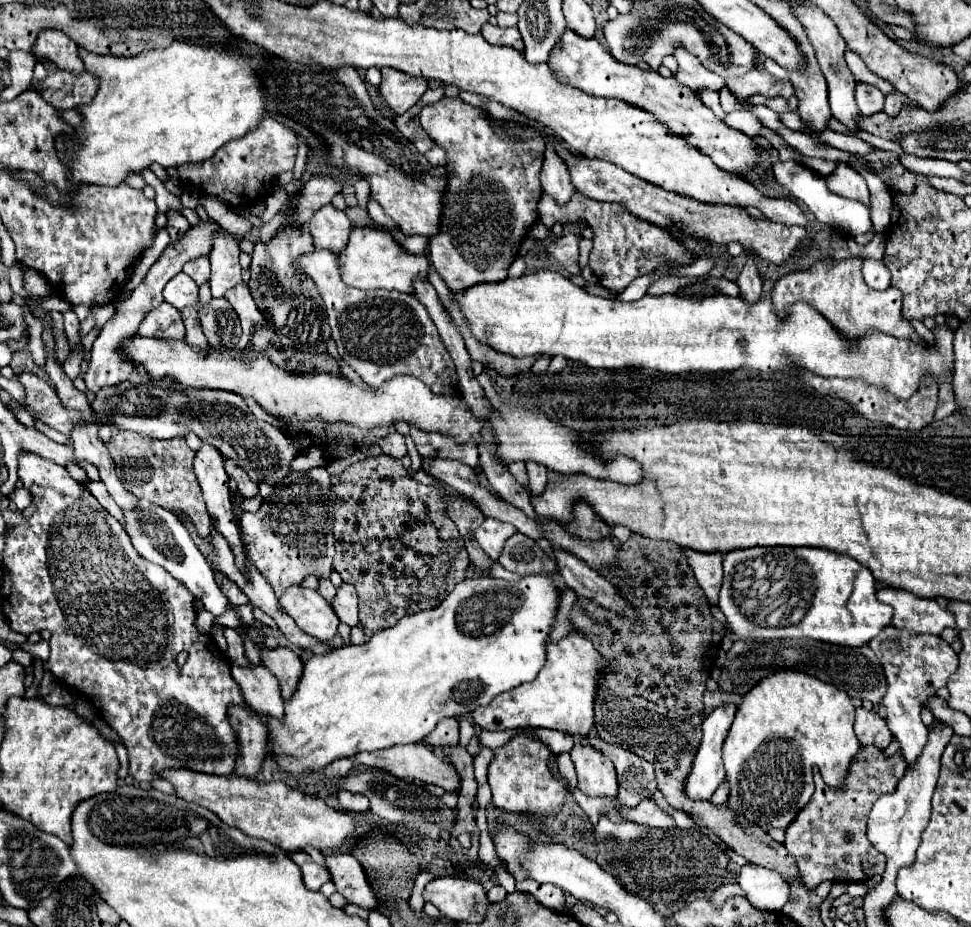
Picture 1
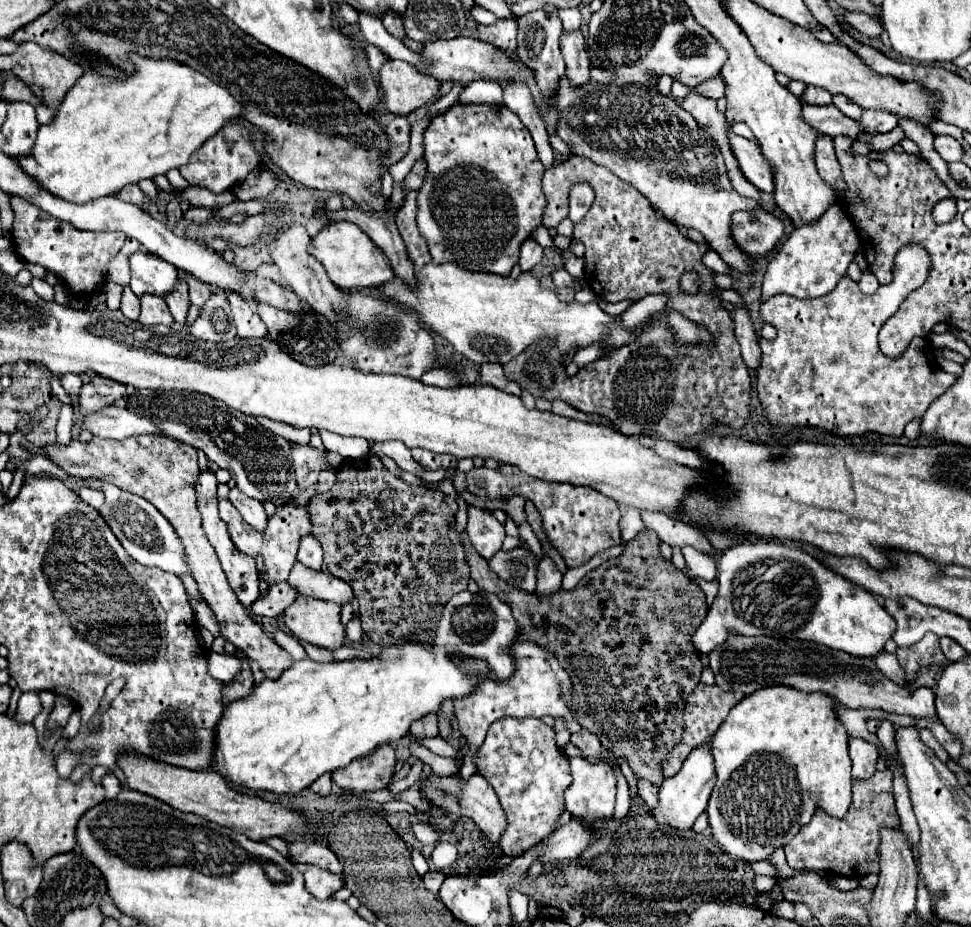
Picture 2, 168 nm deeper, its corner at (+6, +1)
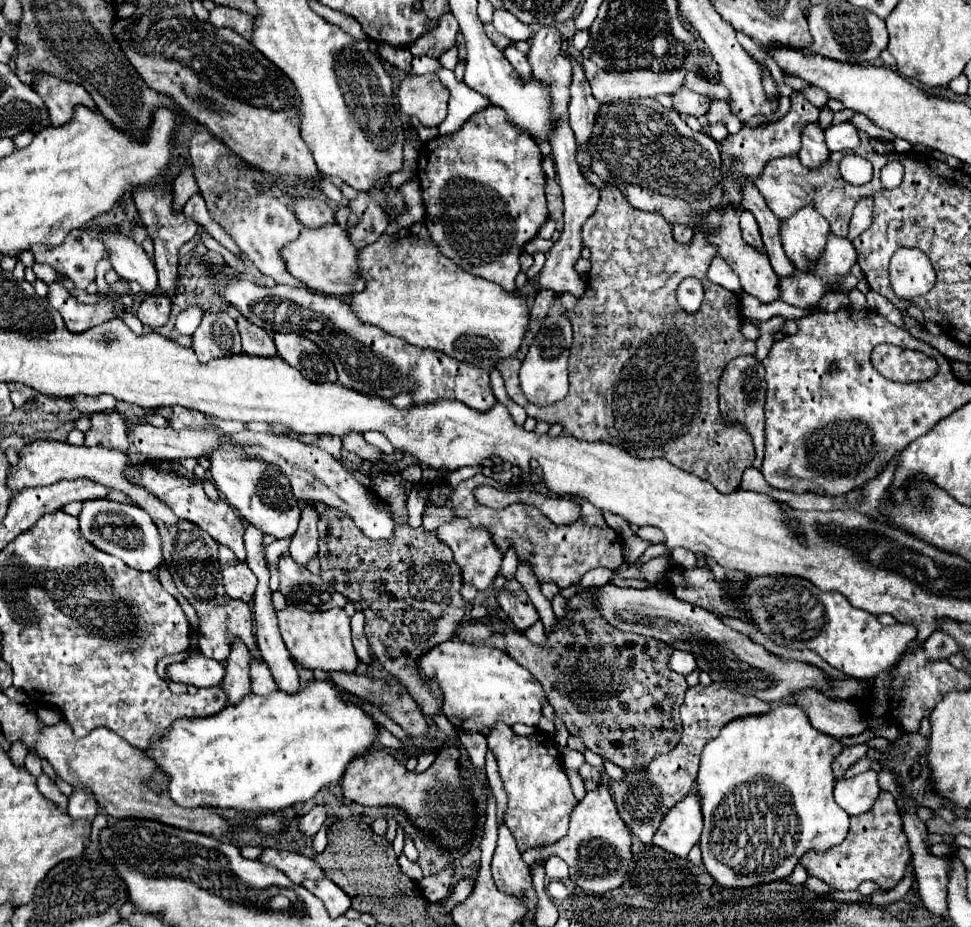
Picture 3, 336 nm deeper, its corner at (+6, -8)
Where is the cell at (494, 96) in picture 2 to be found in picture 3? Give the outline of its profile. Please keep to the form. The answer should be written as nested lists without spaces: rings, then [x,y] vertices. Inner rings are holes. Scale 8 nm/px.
[[[439,69],[437,75],[445,83],[445,87],[451,91],[449,115],[439,125],[439,133],[441,135],[449,135],[449,133],[455,133],[455,129],[461,129],[459,125],[465,125],[465,121],[473,113],[485,109],[489,105],[489,101],[485,97],[481,97],[481,93],[473,93],[473,89],[469,89],[465,83],[457,83],[453,71]]]

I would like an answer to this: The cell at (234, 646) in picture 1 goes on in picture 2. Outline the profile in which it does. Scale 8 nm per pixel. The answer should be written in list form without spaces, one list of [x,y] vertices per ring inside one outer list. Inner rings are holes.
[[[189,596],[189,602],[191,602],[191,608],[193,608],[197,624],[201,624],[203,628],[207,628],[213,636],[221,636],[221,628],[217,624],[217,618],[213,616],[213,610],[205,604],[205,600]]]

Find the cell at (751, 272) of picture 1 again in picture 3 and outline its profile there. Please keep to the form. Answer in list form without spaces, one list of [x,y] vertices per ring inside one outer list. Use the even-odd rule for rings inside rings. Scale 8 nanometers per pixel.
[[[743,355],[739,359],[729,361],[729,365],[725,367],[721,381],[719,381],[719,409],[721,415],[725,419],[725,423],[739,423],[745,427],[745,431],[751,435],[753,439],[753,447],[755,447],[755,461],[753,467],[761,467],[763,461],[763,449],[765,449],[765,435],[763,435],[763,425],[765,425],[765,417],[763,417],[763,407],[765,407],[765,369],[763,365],[751,357],[751,355]]]

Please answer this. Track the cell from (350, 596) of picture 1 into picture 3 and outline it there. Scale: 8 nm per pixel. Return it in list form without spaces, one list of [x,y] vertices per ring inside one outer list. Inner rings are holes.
[[[283,553],[277,563],[279,569],[279,591],[289,605],[305,611],[327,611],[333,607],[345,607],[347,599],[333,587],[319,581],[317,575],[309,573],[307,567],[297,565],[289,553]]]

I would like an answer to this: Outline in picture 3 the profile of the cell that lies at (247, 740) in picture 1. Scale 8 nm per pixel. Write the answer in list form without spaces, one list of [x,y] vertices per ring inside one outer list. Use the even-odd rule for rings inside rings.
[[[235,639],[231,645],[231,655],[227,659],[225,667],[225,681],[221,683],[223,691],[227,693],[229,703],[239,703],[245,695],[251,691],[251,681],[249,681],[249,661],[251,653],[245,647],[241,639]]]

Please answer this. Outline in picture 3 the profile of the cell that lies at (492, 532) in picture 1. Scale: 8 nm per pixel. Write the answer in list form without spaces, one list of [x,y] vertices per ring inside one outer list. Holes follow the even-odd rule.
[[[455,519],[437,529],[437,539],[453,551],[453,561],[461,567],[463,583],[473,585],[477,591],[485,591],[493,583],[493,579],[501,567],[503,555],[501,555],[501,551],[497,551],[491,535],[485,529],[473,529],[473,527],[469,527],[467,519]]]

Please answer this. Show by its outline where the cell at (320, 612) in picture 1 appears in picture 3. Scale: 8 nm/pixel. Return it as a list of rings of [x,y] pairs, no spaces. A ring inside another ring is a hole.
[[[293,605],[277,611],[279,629],[283,635],[283,641],[291,653],[291,657],[309,671],[347,671],[353,673],[359,665],[359,659],[351,645],[351,627],[349,617],[343,609],[335,607],[323,613],[307,613],[303,609],[297,609]]]

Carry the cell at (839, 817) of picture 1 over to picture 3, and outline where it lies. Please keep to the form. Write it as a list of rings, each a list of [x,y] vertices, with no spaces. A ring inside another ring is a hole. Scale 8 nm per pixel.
[[[881,791],[871,811],[851,817],[849,833],[841,845],[835,845],[827,853],[807,853],[801,859],[801,865],[811,877],[825,881],[837,891],[855,891],[863,881],[875,881],[879,887],[891,889],[903,879],[909,857],[911,849],[903,833],[903,821],[895,799],[891,793]]]

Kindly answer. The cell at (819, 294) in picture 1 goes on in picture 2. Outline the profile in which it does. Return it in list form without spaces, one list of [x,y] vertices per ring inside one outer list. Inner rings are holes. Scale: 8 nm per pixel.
[[[905,246],[897,252],[893,282],[881,286],[877,294],[861,294],[857,282],[851,280],[849,274],[845,274],[839,280],[837,288],[833,288],[833,292],[819,296],[817,300],[797,300],[795,296],[779,294],[761,302],[761,320],[777,328],[777,338],[763,338],[759,342],[761,366],[757,370],[757,392],[761,404],[767,410],[767,418],[777,426],[777,436],[785,434],[791,426],[819,426],[839,436],[865,432],[903,436],[907,422],[923,416],[931,402],[937,400],[955,382],[953,374],[947,374],[939,368],[935,352],[931,352],[927,338],[913,338],[905,352],[897,358],[889,358],[877,348],[877,334],[881,326],[897,312],[907,294],[927,280],[929,264],[929,256],[923,248]]]

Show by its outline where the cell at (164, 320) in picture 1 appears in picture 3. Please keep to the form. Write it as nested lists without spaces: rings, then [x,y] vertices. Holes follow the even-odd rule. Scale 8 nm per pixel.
[[[161,293],[149,295],[137,311],[137,317],[147,327],[161,327],[167,323],[171,311],[171,301],[167,297],[161,297]]]

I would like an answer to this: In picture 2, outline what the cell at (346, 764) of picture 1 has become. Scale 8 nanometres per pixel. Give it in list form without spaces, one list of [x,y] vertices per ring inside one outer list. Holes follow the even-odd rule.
[[[325,774],[325,776],[319,776],[319,778],[311,784],[311,790],[315,790],[315,792],[321,794],[321,796],[327,796],[327,794],[331,792],[331,786],[333,786],[331,774]]]

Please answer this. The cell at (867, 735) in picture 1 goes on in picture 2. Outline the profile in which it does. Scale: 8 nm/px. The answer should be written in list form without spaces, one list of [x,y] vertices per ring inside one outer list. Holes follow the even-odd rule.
[[[849,738],[849,756],[853,760],[853,780],[865,780],[875,774],[875,762],[879,758],[879,750],[869,740]]]

